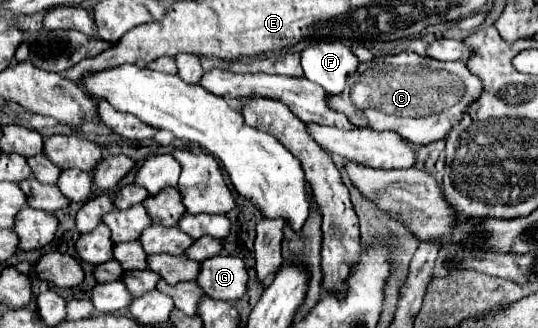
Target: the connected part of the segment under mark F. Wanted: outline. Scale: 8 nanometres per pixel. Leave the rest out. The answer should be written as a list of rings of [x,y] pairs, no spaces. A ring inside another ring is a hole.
[[[340,39],[310,43],[300,53],[300,61],[304,77],[324,87],[330,95],[342,93],[346,77],[354,73],[360,63]]]

